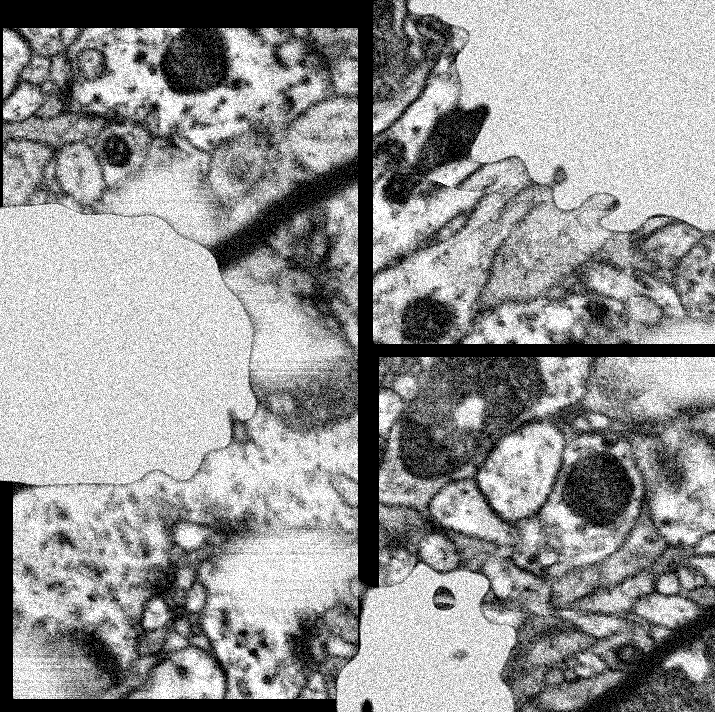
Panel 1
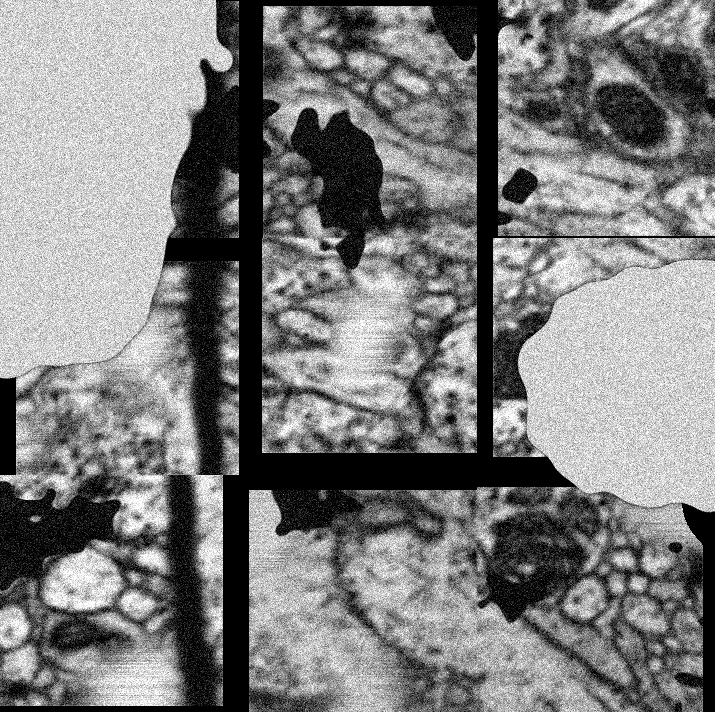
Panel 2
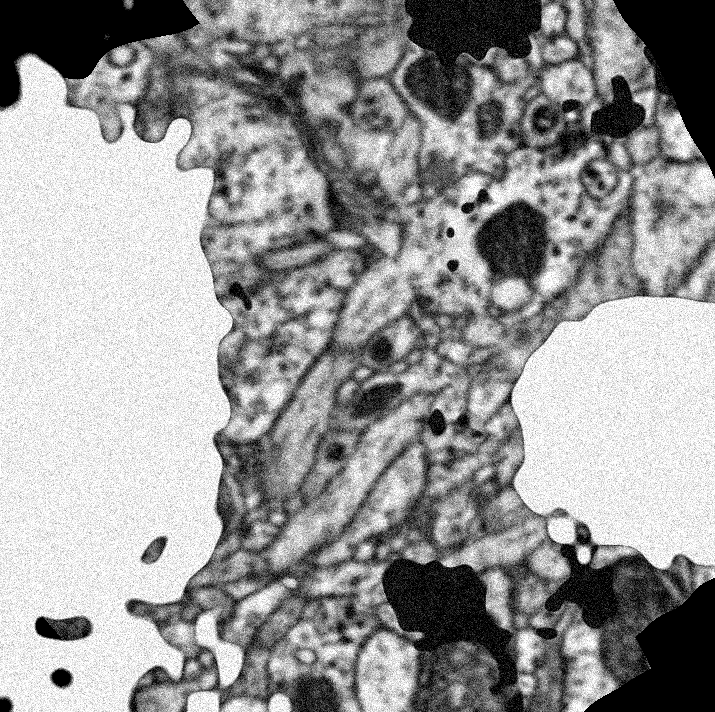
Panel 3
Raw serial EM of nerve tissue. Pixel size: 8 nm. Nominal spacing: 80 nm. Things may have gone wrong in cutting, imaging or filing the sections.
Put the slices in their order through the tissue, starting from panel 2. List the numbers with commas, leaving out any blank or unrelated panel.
2, 3, 1

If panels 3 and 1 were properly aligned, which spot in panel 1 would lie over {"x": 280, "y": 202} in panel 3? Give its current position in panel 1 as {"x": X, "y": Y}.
{"x": 32, "y": 519}

